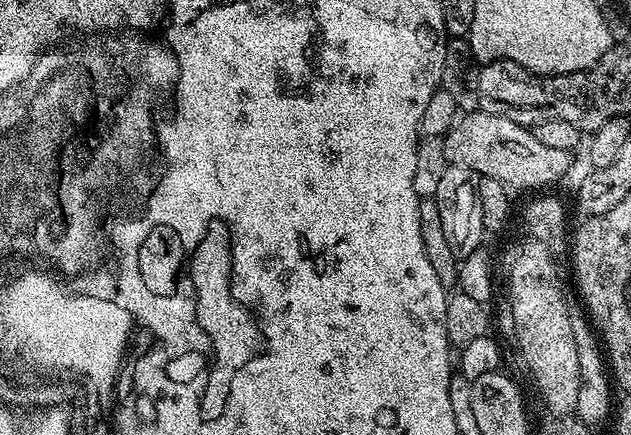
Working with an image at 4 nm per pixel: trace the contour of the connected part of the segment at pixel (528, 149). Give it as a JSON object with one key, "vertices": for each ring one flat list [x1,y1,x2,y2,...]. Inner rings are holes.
{"vertices":[[479,110,461,115,453,123,452,127,444,133,444,153,449,164,454,166,466,166,466,170,474,170,477,177,494,178,502,182,509,190,515,188,544,188,555,180,560,180,572,168,572,152,558,150,554,146,546,146,538,142,538,138,532,136,531,127,510,122,510,118,502,118,498,114,481,112]]}

